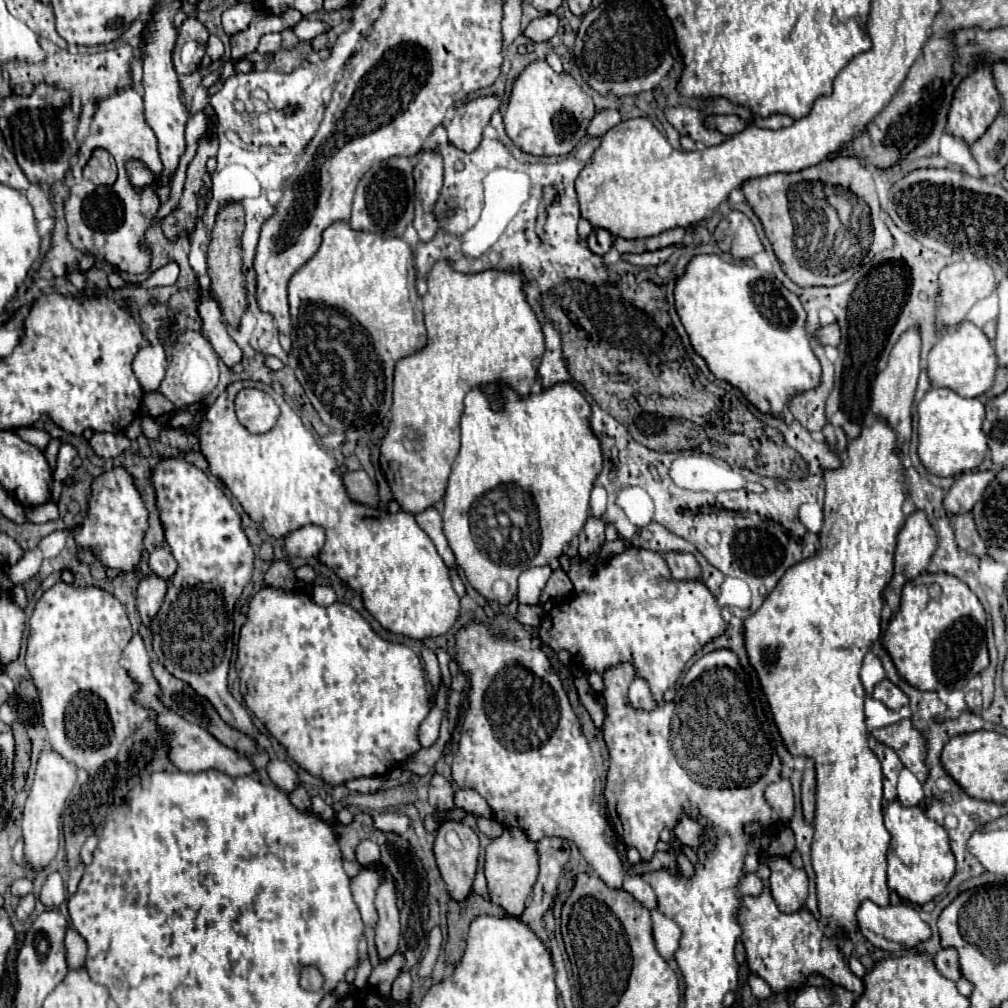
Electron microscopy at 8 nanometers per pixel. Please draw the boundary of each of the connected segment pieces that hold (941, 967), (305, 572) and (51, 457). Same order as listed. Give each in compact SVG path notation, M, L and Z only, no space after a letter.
M948 948L948 950L938 950L934 956L934 964L942 976L946 976L952 982L958 982L960 974L960 964L958 964L958 954Z
M305 565L295 570L296 578L299 581L303 581L308 585L312 585L317 577L317 573L313 567Z
M52 439L44 451L45 457L52 469L54 469L56 465L60 445L61 442L58 439Z

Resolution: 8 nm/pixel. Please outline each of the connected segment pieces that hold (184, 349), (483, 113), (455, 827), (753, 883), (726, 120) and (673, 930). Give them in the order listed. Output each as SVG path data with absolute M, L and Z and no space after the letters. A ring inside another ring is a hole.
M186 330L178 336L176 344L172 346L172 360L170 360L170 366L166 370L166 378L162 380L158 392L162 392L176 406L184 408L184 406L190 406L194 402L204 400L216 388L218 376L220 376L218 356L212 350L210 342L200 332Z
M484 96L468 102L448 122L448 140L464 152L474 152L482 140L482 130L490 122L490 116L500 108L498 98Z
M446 820L436 830L434 856L454 900L464 900L468 896L478 866L478 852L478 836L468 824ZM450 832L456 834L458 842L448 840Z
M746 874L740 882L740 892L744 896L758 896L762 892L762 882L756 874Z
M708 116L708 126L718 128L724 134L736 134L736 132L744 130L748 124L744 120L740 120L738 116Z
M652 910L650 914L652 914L652 934L656 940L656 948L664 960L670 960L678 950L682 930L678 928L678 924L674 924L674 920L662 916L662 912Z

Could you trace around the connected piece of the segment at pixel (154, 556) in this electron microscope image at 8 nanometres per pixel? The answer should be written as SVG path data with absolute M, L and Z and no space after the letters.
M156 546L156 548L150 552L148 564L150 564L152 572L158 574L158 576L162 576L162 578L170 578L170 576L174 576L174 572L176 572L176 560L172 558L172 554L168 552L166 546Z

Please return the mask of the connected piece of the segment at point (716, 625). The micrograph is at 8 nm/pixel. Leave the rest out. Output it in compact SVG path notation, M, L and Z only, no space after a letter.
M632 546L622 554L608 558L606 562L598 562L598 556L570 558L566 554L562 554L558 562L560 568L572 580L576 596L564 608L550 610L548 616L542 620L542 642L546 642L556 652L570 652L584 668L588 668L590 672L594 670L598 674L620 662L632 662L636 666L638 676L648 680L650 690L658 702L662 702L662 694L676 684L686 662L708 642L722 636L726 630L726 622L720 616L722 608L718 606L712 592L700 580L684 582L670 578L668 566L658 552L654 552L654 556L646 556L646 550Z

